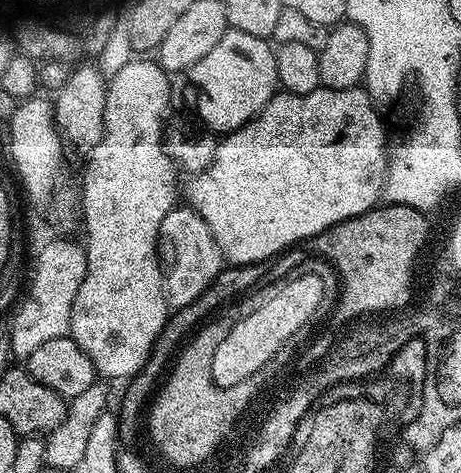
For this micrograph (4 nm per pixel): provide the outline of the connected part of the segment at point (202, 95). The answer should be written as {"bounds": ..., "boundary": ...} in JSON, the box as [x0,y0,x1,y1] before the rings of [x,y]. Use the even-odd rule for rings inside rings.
{"bounds":[187,28,279,134],"boundary":[[[230,28],[215,42],[215,47],[203,54],[195,66],[187,73],[189,84],[193,87],[193,100],[197,103],[197,116],[206,124],[208,131],[213,134],[228,134],[241,128],[251,118],[255,118],[271,102],[271,98],[279,91],[277,83],[277,53],[274,45],[266,37],[255,34],[243,34],[243,30]]]}

